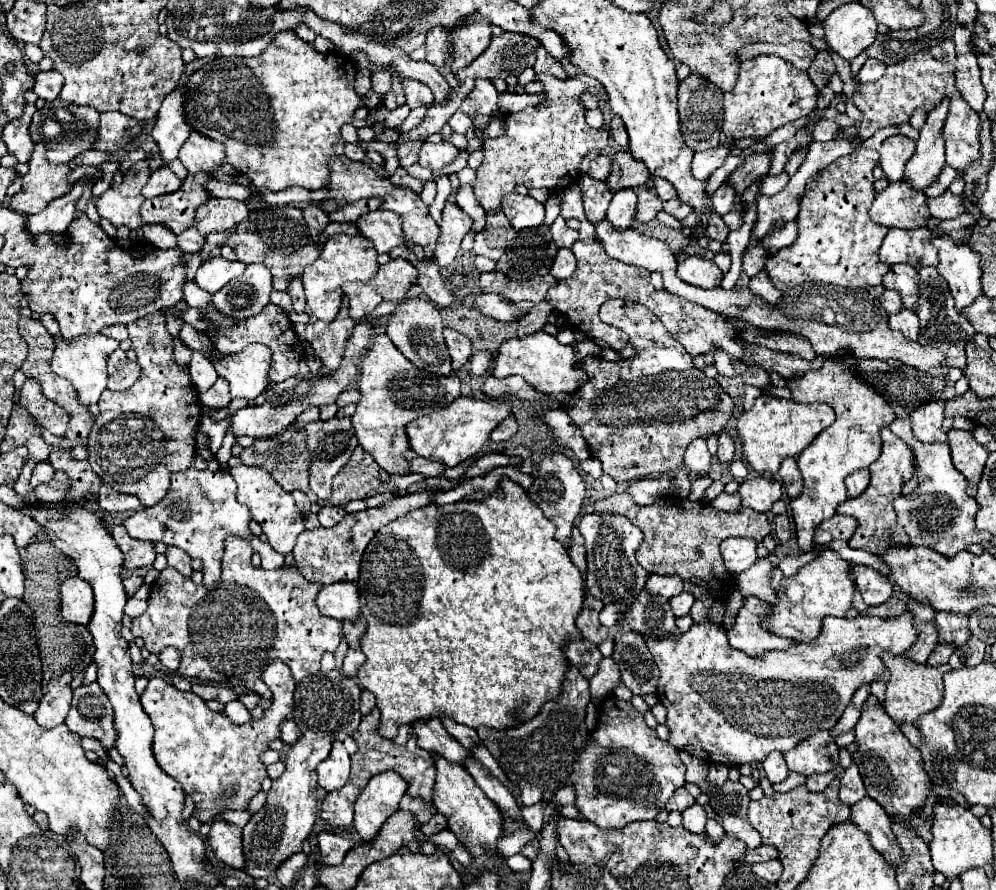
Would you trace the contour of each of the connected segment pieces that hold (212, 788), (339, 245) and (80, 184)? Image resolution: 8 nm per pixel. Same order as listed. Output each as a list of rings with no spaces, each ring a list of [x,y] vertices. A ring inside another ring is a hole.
[[[274,660],[261,678],[273,694],[272,705],[262,720],[250,720],[244,726],[236,726],[224,714],[212,712],[198,694],[182,692],[162,678],[150,678],[142,692],[142,706],[156,730],[156,762],[192,796],[196,804],[194,816],[201,823],[212,822],[226,810],[246,810],[262,788],[262,780],[268,776],[260,756],[270,748],[270,742],[280,736],[280,724],[292,713],[296,684],[288,666],[280,660]]]
[[[334,234],[328,238],[328,242],[322,248],[322,254],[314,264],[310,264],[302,272],[302,282],[306,290],[306,302],[312,310],[312,316],[316,316],[322,322],[332,322],[338,314],[340,302],[342,302],[342,284],[348,280],[370,280],[378,274],[378,252],[372,246],[372,240],[368,240],[362,234],[348,236],[348,234]]]
[[[82,178],[78,182],[74,182],[72,190],[66,196],[60,196],[56,200],[52,200],[52,204],[48,204],[48,208],[44,208],[42,212],[28,216],[26,226],[30,232],[64,232],[68,228],[68,224],[74,218],[76,212],[76,204],[84,192],[84,186],[90,182],[96,182],[98,178]]]

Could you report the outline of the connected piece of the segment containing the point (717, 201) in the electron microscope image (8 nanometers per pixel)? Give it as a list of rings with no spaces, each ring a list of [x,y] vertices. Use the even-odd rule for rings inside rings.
[[[728,180],[722,182],[720,188],[714,192],[712,202],[714,202],[714,212],[716,212],[716,214],[730,212],[732,204],[734,204],[734,186],[728,184]]]

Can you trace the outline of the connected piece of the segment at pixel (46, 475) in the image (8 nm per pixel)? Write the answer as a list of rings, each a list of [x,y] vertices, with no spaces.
[[[40,462],[40,464],[36,464],[36,468],[34,468],[34,472],[32,472],[32,478],[30,478],[30,488],[34,490],[36,486],[50,482],[52,476],[54,476],[54,468],[50,466],[50,462]]]

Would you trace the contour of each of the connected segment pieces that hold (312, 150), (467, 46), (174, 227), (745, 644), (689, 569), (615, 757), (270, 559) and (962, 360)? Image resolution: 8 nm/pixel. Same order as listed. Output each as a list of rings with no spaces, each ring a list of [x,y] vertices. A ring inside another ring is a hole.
[[[286,30],[260,56],[236,60],[216,58],[192,72],[186,84],[186,116],[194,130],[226,146],[228,164],[246,174],[258,190],[268,188],[280,192],[290,186],[320,190],[330,180],[328,160],[344,154],[340,128],[350,124],[354,112],[364,106],[364,98],[356,94],[354,84],[356,66],[352,58],[338,52],[320,54],[314,44],[298,38],[294,30]]]
[[[478,16],[468,18],[464,24],[454,28],[452,48],[454,48],[454,62],[452,72],[458,74],[460,68],[466,68],[472,60],[476,60],[490,44],[492,28],[488,20],[480,20]]]
[[[208,172],[188,174],[176,192],[146,200],[140,208],[142,220],[146,224],[166,224],[174,234],[182,234],[186,228],[194,226],[198,206],[212,198],[206,190],[210,180],[212,176]]]
[[[754,596],[746,598],[744,606],[736,616],[736,624],[726,632],[730,646],[754,658],[760,658],[772,650],[788,650],[792,646],[790,638],[780,638],[762,626],[760,620],[768,616],[770,616],[770,604]]]
[[[620,492],[594,502],[594,512],[618,512],[632,524],[642,528],[644,542],[636,552],[640,566],[652,574],[680,576],[684,582],[684,592],[690,592],[694,598],[712,594],[724,600],[736,586],[732,574],[726,570],[723,559],[720,558],[720,540],[728,536],[748,536],[748,532],[754,532],[754,538],[762,540],[770,532],[766,514],[760,514],[752,508],[740,508],[738,512],[720,512],[704,500],[690,502],[678,496],[666,496],[650,506],[638,506],[630,498],[630,494]],[[694,580],[698,580],[698,584],[694,584]]]
[[[610,696],[598,710],[598,728],[580,754],[580,760],[576,760],[576,772],[572,772],[570,780],[570,784],[576,786],[578,810],[600,830],[622,830],[630,822],[656,818],[674,790],[686,784],[686,768],[678,750],[662,742],[632,704]],[[636,800],[640,800],[640,804]]]
[[[188,468],[184,472],[174,472],[170,490],[158,504],[140,510],[124,520],[128,534],[136,540],[148,542],[164,542],[168,546],[176,546],[186,550],[192,558],[200,558],[204,562],[202,574],[204,584],[212,584],[220,578],[220,562],[224,554],[224,540],[228,536],[238,536],[254,548],[254,552],[262,558],[264,570],[276,570],[284,564],[284,556],[278,554],[272,546],[264,544],[258,536],[252,536],[248,530],[248,522],[252,520],[248,506],[236,500],[236,482],[228,472],[210,472]]]
[[[920,266],[916,268],[918,276],[920,276],[920,290],[918,290],[918,304],[914,308],[916,316],[920,318],[920,334],[918,334],[918,342],[922,346],[930,344],[938,350],[942,350],[944,354],[944,368],[964,368],[966,366],[966,344],[968,340],[972,340],[972,336],[976,334],[976,330],[972,328],[972,324],[968,320],[964,320],[956,308],[954,308],[954,300],[948,292],[948,284],[944,282],[944,276],[938,272],[936,266]]]

